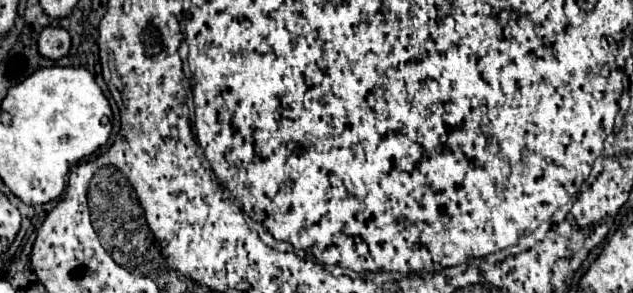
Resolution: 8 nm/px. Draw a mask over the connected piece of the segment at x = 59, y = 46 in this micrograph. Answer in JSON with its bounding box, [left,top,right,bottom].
[39,26,71,60]

